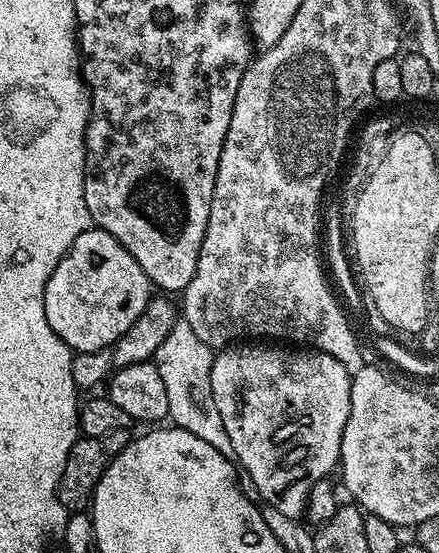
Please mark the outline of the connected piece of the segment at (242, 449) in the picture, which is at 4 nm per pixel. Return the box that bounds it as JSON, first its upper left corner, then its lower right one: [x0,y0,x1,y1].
[212,342,352,516]

